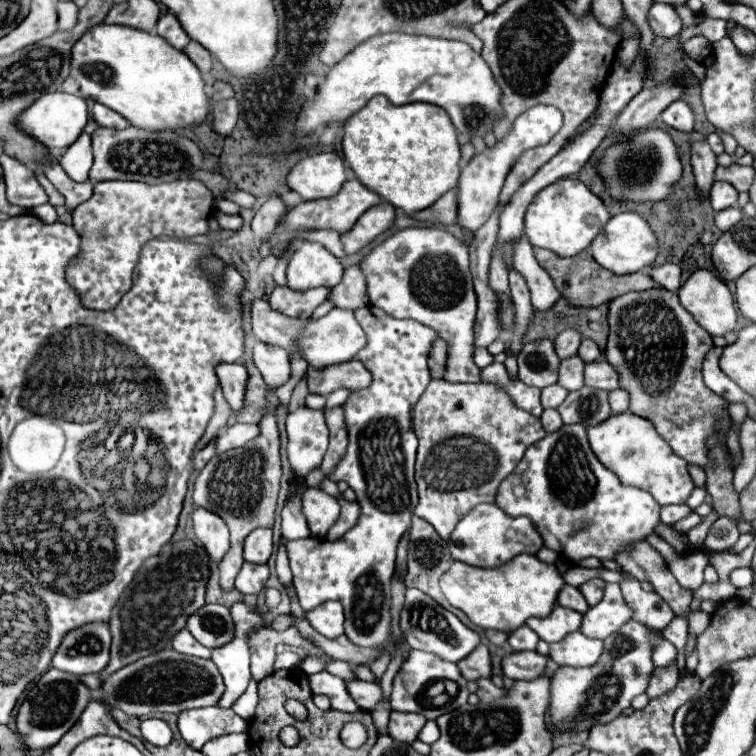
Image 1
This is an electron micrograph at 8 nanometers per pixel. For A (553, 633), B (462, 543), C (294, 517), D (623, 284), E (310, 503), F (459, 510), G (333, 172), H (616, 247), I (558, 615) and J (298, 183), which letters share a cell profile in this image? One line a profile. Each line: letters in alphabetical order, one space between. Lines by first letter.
A I
B
C
D
E
F
G J
H

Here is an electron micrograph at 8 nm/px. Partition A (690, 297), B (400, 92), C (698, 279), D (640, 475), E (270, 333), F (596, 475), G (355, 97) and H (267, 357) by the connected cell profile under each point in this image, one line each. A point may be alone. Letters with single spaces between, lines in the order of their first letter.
A C
B G
D
E
F
H

